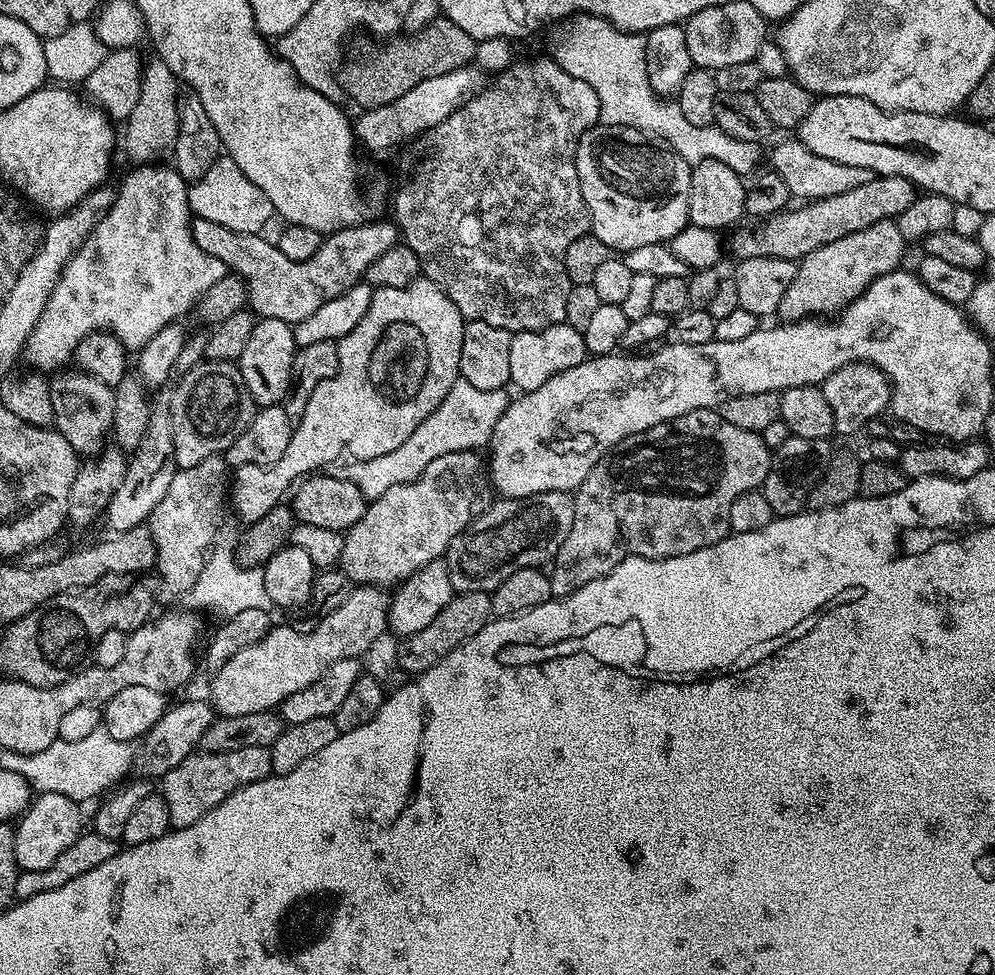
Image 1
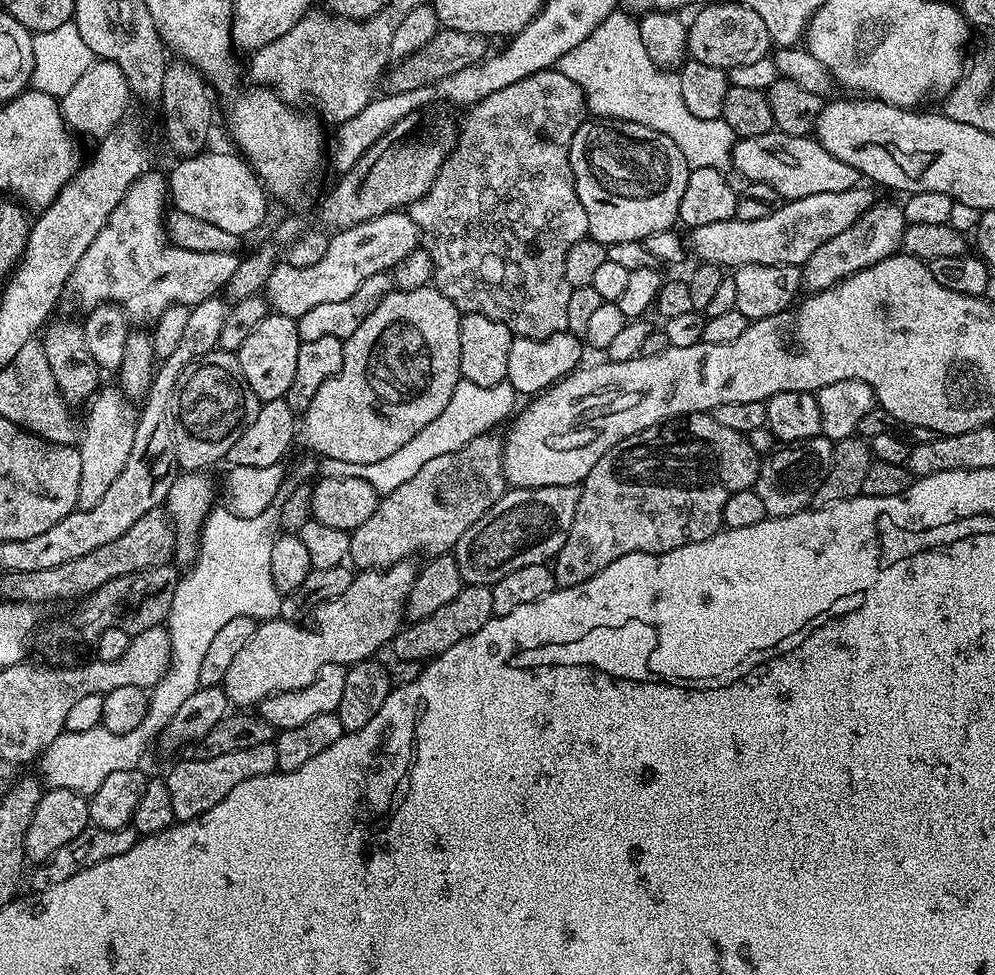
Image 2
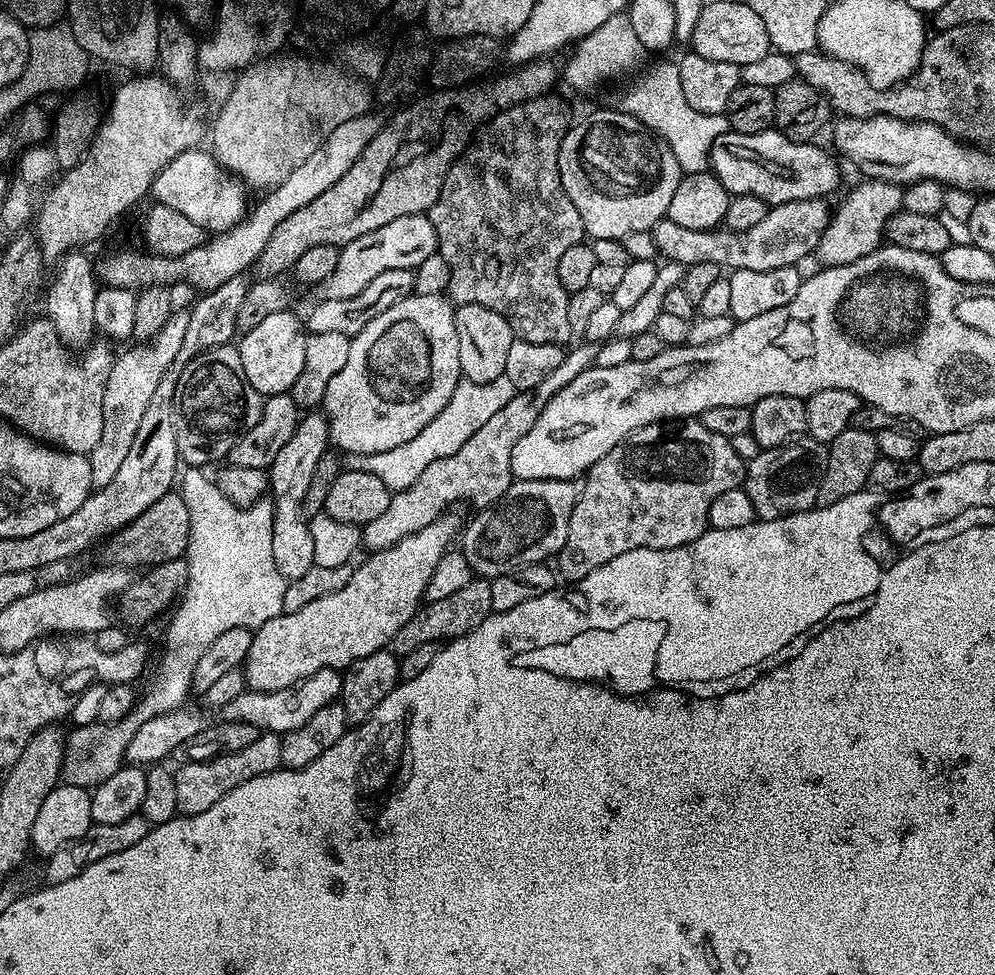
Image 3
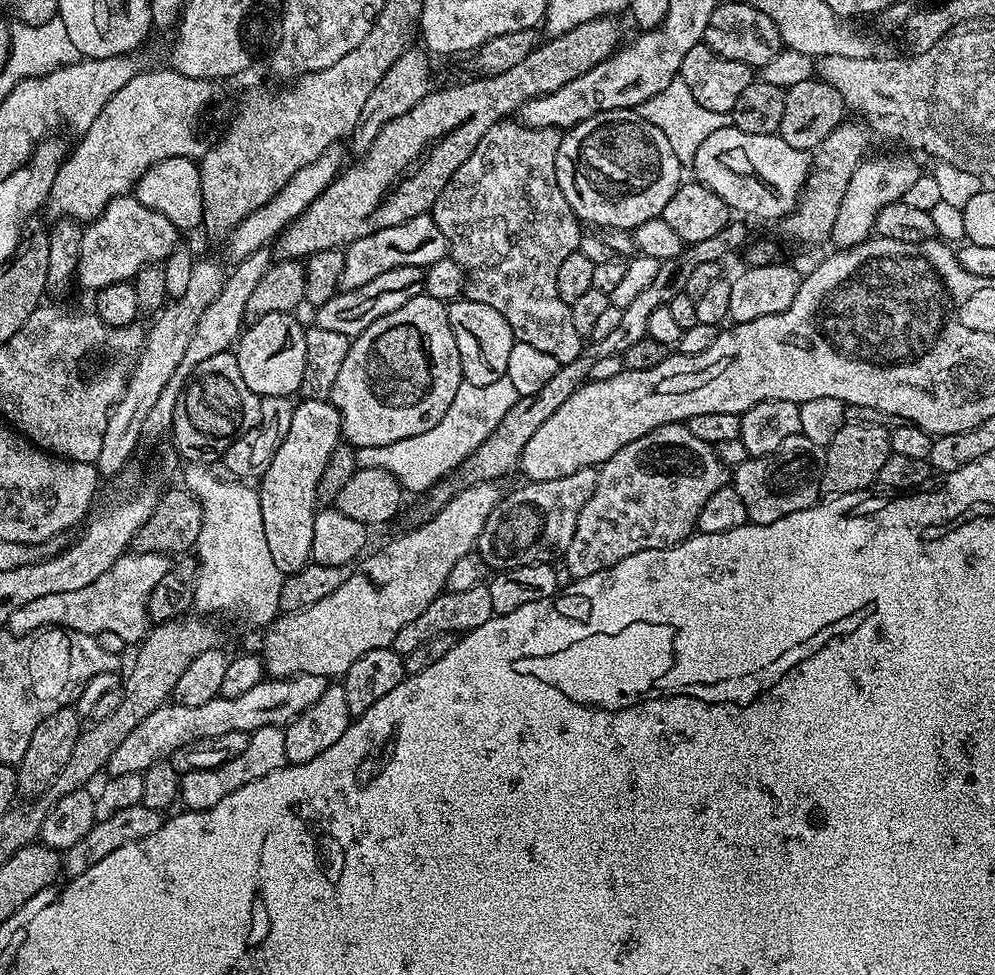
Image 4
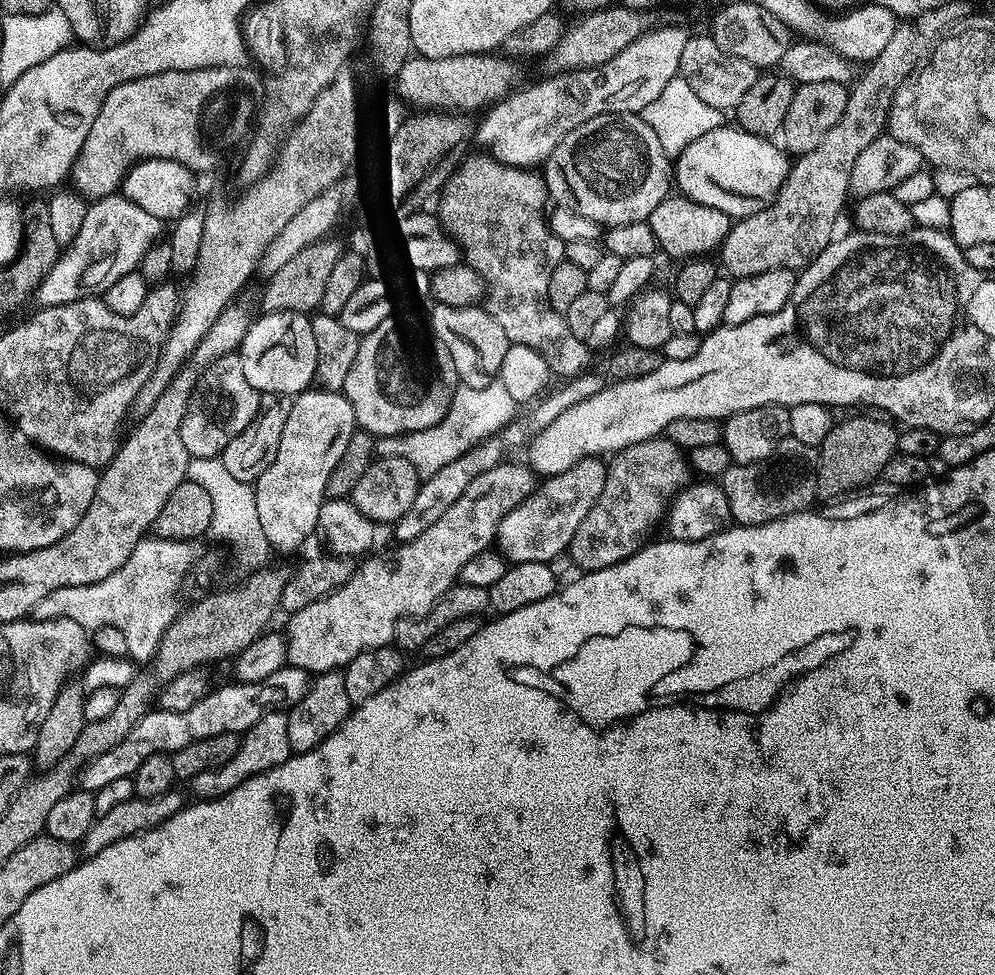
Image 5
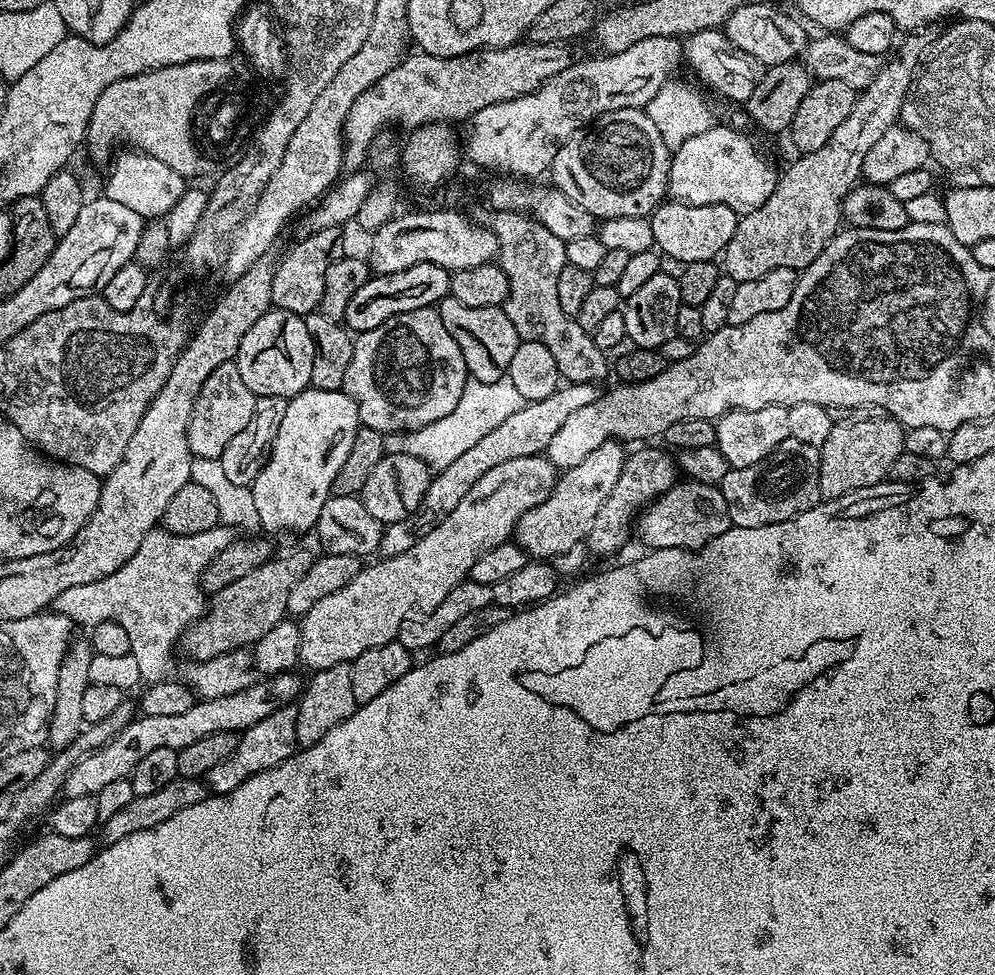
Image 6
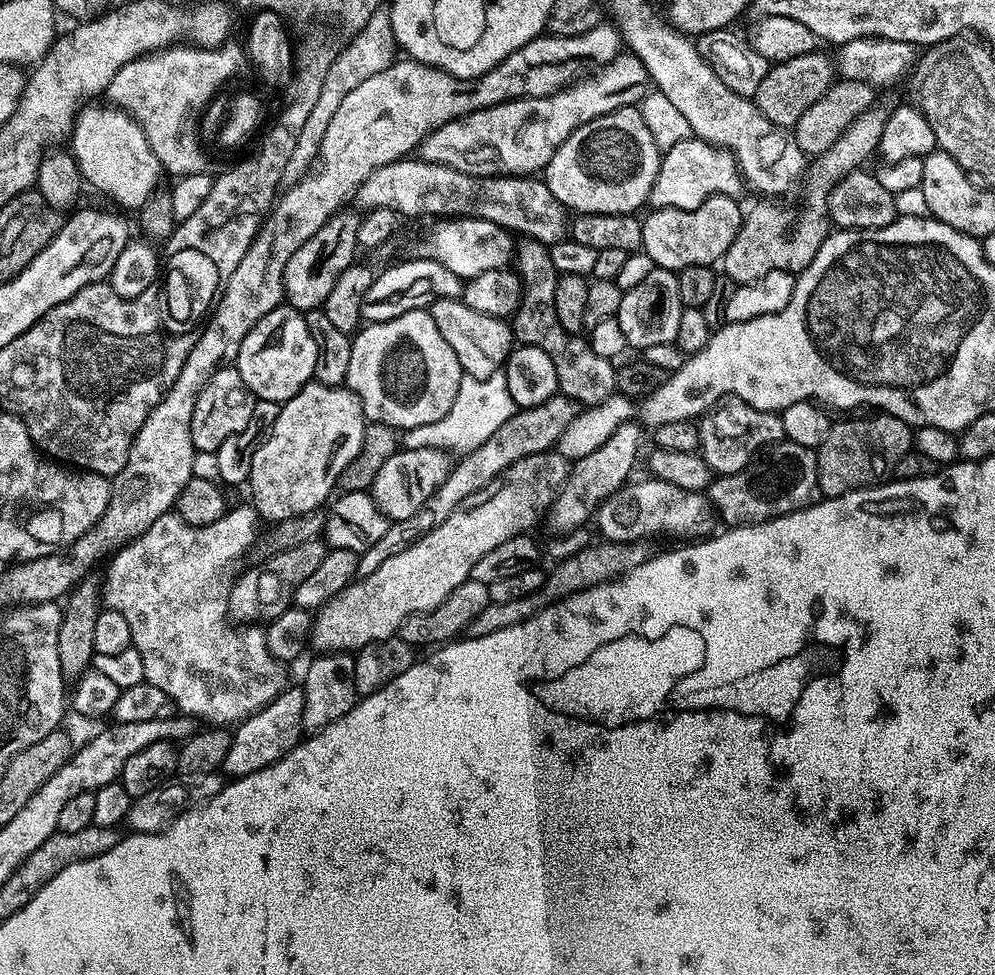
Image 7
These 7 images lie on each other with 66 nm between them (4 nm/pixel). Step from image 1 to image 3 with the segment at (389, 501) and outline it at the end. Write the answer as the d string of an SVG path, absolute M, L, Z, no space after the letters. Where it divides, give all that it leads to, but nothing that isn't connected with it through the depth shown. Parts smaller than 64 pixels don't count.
M587 342L577 344L580 344L577 348L569 347L565 351L564 360L558 370L554 370L554 374L542 378L538 386L512 396L510 402L506 402L506 406L502 406L502 410L498 410L498 414L494 414L494 418L490 418L490 422L486 422L486 426L482 426L482 430L478 430L478 434L474 434L474 438L470 438L466 446L462 446L462 450L458 450L450 458L432 462L422 472L422 478L414 482L414 486L395 493L390 506L386 506L386 514L378 514L374 522L363 525L363 547L368 548L369 553L386 550L402 542L407 536L418 534L420 530L430 526L451 509L448 508L451 504L456 504L459 500L469 500L470 503L477 504L475 507L480 510L497 504L514 483L512 455L514 446L518 446L518 438L522 438L522 434L529 432L530 426L538 422L538 414L546 410L546 402L550 402L552 396L558 394L558 390L574 382L578 374L596 363L600 345Z

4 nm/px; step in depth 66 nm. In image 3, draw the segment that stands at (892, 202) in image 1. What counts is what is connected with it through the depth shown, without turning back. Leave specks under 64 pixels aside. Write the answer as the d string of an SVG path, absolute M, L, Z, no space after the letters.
M824 198L799 200L769 207L766 218L741 232L727 230L689 230L678 222L662 219L651 234L656 240L656 251L664 260L673 260L682 265L698 262L714 262L720 269L778 270L799 265L799 260L811 257L826 230L830 219L829 201Z

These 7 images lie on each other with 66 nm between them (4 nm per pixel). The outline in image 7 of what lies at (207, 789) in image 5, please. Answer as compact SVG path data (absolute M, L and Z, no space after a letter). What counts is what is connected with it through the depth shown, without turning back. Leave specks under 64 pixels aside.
M289 686L278 693L266 707L258 709L245 720L239 721L232 732L230 750L224 759L223 775L228 778L235 778L254 774L258 770L278 762L290 750L294 750L305 735L302 726L303 709L303 687Z

